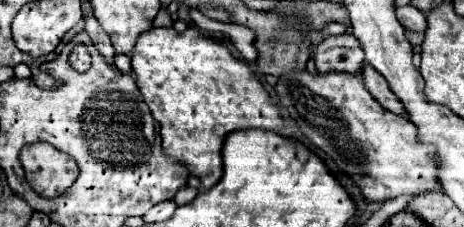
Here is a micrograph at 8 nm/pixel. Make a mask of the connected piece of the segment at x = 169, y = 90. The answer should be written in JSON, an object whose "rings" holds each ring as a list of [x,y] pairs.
{"rings":[[[152,28],[150,32],[138,36],[132,56],[132,72],[142,98],[162,128],[162,152],[186,166],[190,174],[198,174],[204,188],[212,188],[222,178],[220,150],[228,132],[242,128],[280,132],[282,128],[280,110],[272,104],[270,94],[264,90],[254,72],[244,62],[236,60],[226,46],[202,36],[196,28],[186,28],[184,32],[176,32],[174,28]]]}

